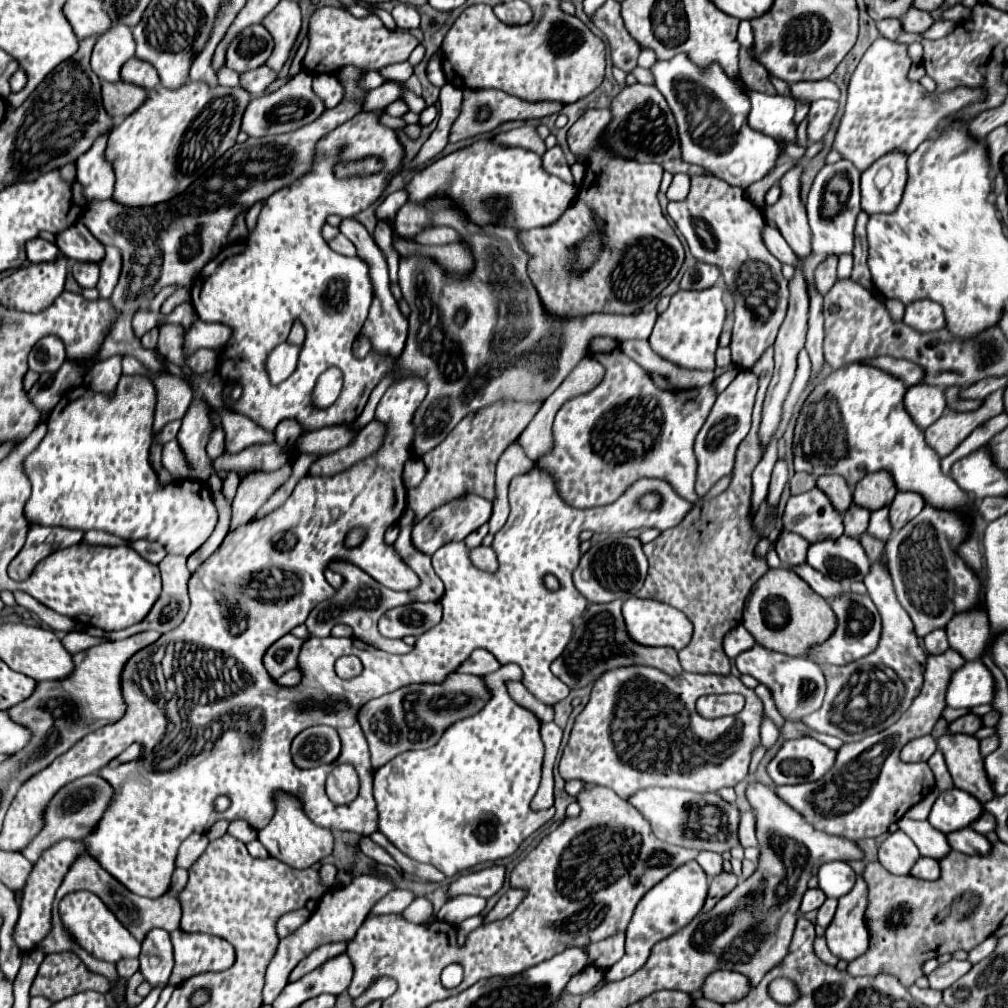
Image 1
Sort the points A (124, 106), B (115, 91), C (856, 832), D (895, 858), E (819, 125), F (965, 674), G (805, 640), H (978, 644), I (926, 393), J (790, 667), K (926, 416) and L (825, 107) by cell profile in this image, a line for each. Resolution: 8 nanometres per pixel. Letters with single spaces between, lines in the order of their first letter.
A B
C
D
E L
F
G
H
I K
J

